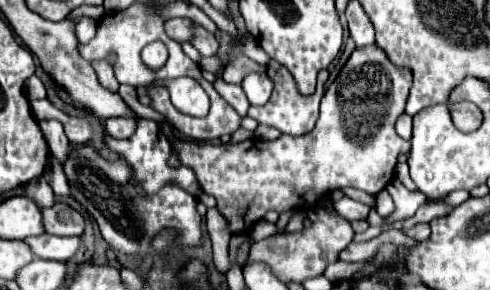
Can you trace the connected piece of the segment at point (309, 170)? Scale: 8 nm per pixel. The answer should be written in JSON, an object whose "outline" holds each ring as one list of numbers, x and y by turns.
{"outline":[[368,45,354,49,348,63,342,67,338,79,326,89,326,95,320,103,320,117,316,127,300,137,280,135,274,141,264,139,248,139,236,145,212,145,212,143,194,143,194,141,178,141,172,139,174,151,178,151,178,159,182,165,194,169,200,187,204,193,214,195,218,201,218,211,228,219,232,233,248,231,256,221,264,217,266,211,274,209,278,213,288,209,312,209,318,203,318,197,342,189,356,187,376,197,392,179,394,167,400,153,410,151,410,143,396,135,394,123,404,113,408,91,412,85,412,75,408,69,394,67,384,51,378,45]]}

